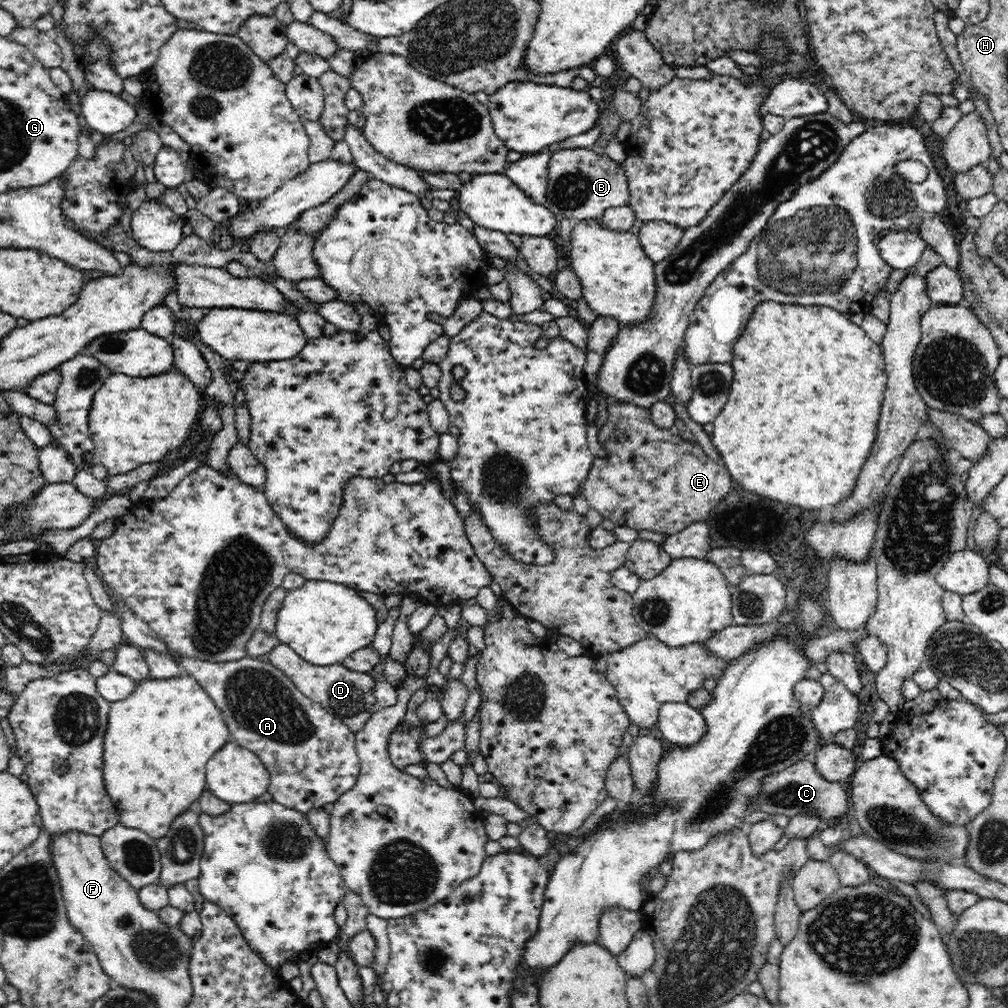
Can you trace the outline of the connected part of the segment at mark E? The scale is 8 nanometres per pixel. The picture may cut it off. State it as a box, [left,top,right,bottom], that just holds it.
[582,401,731,536]

